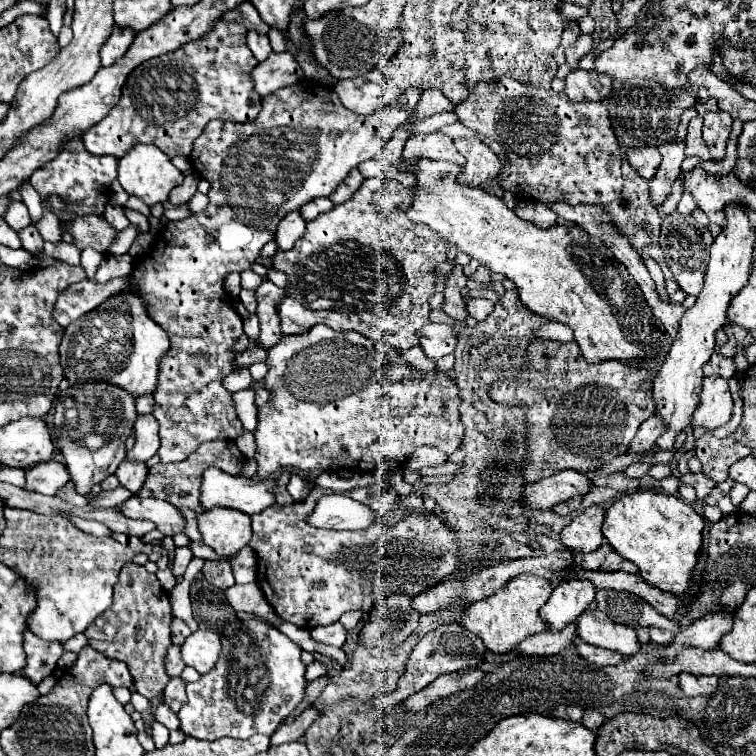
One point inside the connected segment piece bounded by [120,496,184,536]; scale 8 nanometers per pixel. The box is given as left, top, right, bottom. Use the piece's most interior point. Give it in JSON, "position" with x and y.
{"position":[165,516]}

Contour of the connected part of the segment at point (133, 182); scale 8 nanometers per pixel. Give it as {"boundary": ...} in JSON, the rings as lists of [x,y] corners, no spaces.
{"boundary":[[[138,144],[138,146],[130,148],[130,152],[118,162],[118,180],[130,196],[140,198],[146,206],[154,206],[154,204],[166,202],[170,196],[170,190],[180,186],[184,176],[162,150],[158,150],[154,146]]]}

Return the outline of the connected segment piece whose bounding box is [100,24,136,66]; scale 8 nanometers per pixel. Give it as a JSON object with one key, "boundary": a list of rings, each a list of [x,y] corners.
{"boundary":[[[114,24],[110,38],[104,42],[104,46],[100,48],[100,58],[102,58],[102,66],[110,66],[114,64],[118,58],[122,58],[126,54],[126,50],[130,48],[132,40],[134,40],[136,32],[132,28],[120,28],[118,24]]]}

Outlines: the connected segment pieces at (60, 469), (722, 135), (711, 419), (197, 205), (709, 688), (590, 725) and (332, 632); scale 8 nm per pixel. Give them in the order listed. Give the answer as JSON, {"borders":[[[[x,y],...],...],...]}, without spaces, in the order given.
{"borders":[[[[46,460],[26,470],[26,490],[34,490],[44,496],[54,496],[54,492],[62,488],[68,480],[68,468],[58,460]]],[[[718,112],[718,114],[704,114],[704,124],[702,124],[702,138],[712,154],[712,160],[720,162],[726,152],[726,140],[730,136],[730,126],[732,118],[728,112]]],[[[706,378],[702,388],[702,402],[694,412],[694,428],[714,430],[724,426],[732,414],[732,394],[728,390],[728,380]]],[[[196,192],[196,194],[192,196],[192,200],[188,202],[188,210],[190,210],[190,214],[198,214],[198,212],[202,212],[206,206],[208,206],[208,196],[200,192]]],[[[682,672],[678,676],[678,684],[682,688],[682,692],[690,698],[694,696],[710,696],[716,692],[718,688],[718,676],[696,676],[690,672]]],[[[586,710],[586,712],[584,712],[584,716],[582,716],[582,720],[580,720],[580,724],[582,724],[582,726],[586,726],[588,730],[596,732],[596,730],[598,730],[598,728],[604,724],[604,716],[602,716],[600,712]]],[[[340,622],[312,628],[310,634],[312,634],[314,640],[318,640],[322,644],[332,644],[332,646],[338,646],[338,648],[342,648],[342,644],[346,642],[346,628]]]]}

